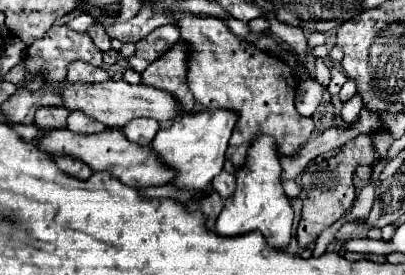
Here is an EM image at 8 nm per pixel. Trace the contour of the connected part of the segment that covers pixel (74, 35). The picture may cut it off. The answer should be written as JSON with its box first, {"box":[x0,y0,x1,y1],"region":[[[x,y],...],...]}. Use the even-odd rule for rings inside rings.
{"box":[25,25,101,79],"region":[[[67,25],[51,27],[41,39],[31,43],[25,53],[25,65],[29,71],[45,71],[45,79],[65,79],[67,65],[73,61],[85,61],[101,65],[101,51],[95,47],[87,33],[71,31]]]}

